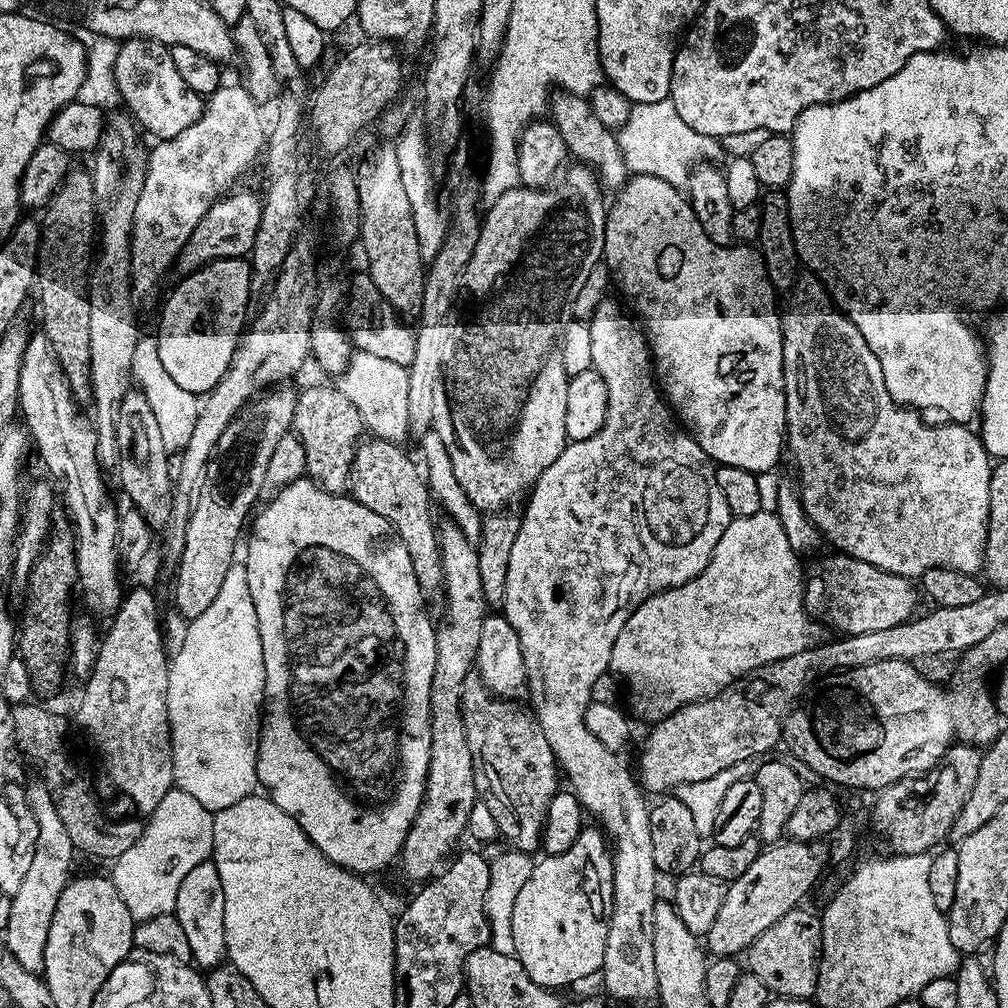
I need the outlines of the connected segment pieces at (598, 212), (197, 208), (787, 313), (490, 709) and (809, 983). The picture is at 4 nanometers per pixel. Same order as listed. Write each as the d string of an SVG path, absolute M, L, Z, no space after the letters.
M572 166L563 173L562 179L555 186L547 188L525 188L517 186L506 190L506 194L502 194L496 200L491 201L489 212L485 211L482 216L482 223L480 225L480 233L478 234L478 246L474 246L474 254L470 258L470 262L466 266L466 270L460 274L460 291L456 293L456 303L454 305L454 319L451 321L448 330L448 340L444 343L442 350L442 374L440 375L440 385L438 390L434 390L434 418L432 419L431 431L436 432L439 447L448 452L450 458L450 465L453 467L454 477L458 480L458 485L462 486L462 490L466 492L466 496L477 508L481 514L491 514L509 507L511 500L516 500L525 495L532 487L536 485L536 480L542 474L542 470L546 470L546 466L550 466L550 462L554 462L554 458L558 458L558 454L562 454L564 445L568 440L566 434L566 386L568 385L569 376L565 374L562 366L562 334L566 334L566 326L571 322L573 317L573 308L575 306L575 299L582 286L586 283L586 278L589 277L590 272L594 270L596 265L601 263L604 255L604 221L606 219L606 200L604 204L605 193L602 191L600 182L596 178L596 173L587 166Z
M221 86L214 95L207 97L202 118L198 118L198 122L194 122L194 126L190 126L187 130L182 130L182 134L178 134L178 138L159 141L155 145L157 148L149 154L148 164L146 163L144 171L142 190L138 196L138 206L134 210L134 226L132 227L132 291L137 297L155 294L156 287L160 284L160 279L168 271L173 271L176 260L180 257L180 251L186 246L190 234L194 234L198 222L202 222L202 218L208 213L213 202L220 199L222 193L232 186L230 184L234 183L255 160L257 163L258 157L266 147L266 120L264 124L263 118L260 117L260 110L262 110L261 105L251 97L250 93L243 86L237 86L237 88Z
M797 279L794 287L787 293L788 305L783 305L780 312L780 328L782 329L782 362L784 363L784 397L786 398L786 448L792 451L792 460L796 463L795 479L800 490L800 502L810 522L820 531L821 537L833 544L845 556L853 556L862 562L870 562L870 566L878 566L878 570L886 570L890 574L898 574L909 578L919 578L926 570L949 568L962 574L976 576L984 567L984 547L988 533L988 515L990 514L990 478L993 461L984 449L979 435L971 432L968 424L951 422L937 423L937 428L927 424L925 417L917 409L906 408L890 398L890 390L886 390L886 378L882 374L882 366L878 366L878 358L874 358L874 350L866 346L866 338L862 338L862 330L850 322L850 318L837 308L828 289L819 279Z
M480 686L469 687L464 694L464 721L470 738L470 754L474 758L474 786L478 800L490 810L499 835L508 839L515 851L532 854L535 848L541 847L546 810L550 810L550 802L558 791L558 765L556 755L550 750L550 742L546 742L537 713L527 712L524 706L514 700L502 700Z
M801 906L782 914L770 930L758 934L758 938L746 953L747 971L758 974L769 993L807 1000L815 997L816 983L820 977L820 954L824 950L824 925L821 917L807 912Z

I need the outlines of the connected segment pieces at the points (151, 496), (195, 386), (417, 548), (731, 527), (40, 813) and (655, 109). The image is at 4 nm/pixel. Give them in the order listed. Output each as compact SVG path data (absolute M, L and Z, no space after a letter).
M130 390L118 406L116 449L120 455L120 488L128 495L132 503L129 505L144 517L149 528L167 529L174 495L174 472L168 469L170 453L162 446L162 429L158 427L158 418L154 418L154 410L150 410L144 392Z
M247 259L216 260L213 264L207 264L206 267L198 269L197 272L187 273L183 277L184 281L173 290L172 297L165 302L164 313L160 316L160 332L157 331L155 333L155 338L158 342L158 358L162 358L162 366L166 369L166 374L170 374L170 378L174 378L174 382L178 382L178 386L182 386L182 390L190 390L197 394L207 394L228 373L228 367L232 364L232 356L236 353L237 345L240 343L242 333L246 328L246 320L244 324L244 311L247 310L248 304L250 305L248 287L250 286L251 277L252 269Z
M365 439L354 454L350 495L366 506L366 510L374 510L374 514L382 514L382 518L386 518L402 546L406 546L406 554L410 554L410 566L414 566L414 578L418 578L421 592L428 598L439 597L444 590L444 575L436 537L437 521L432 520L434 497L421 469L420 472L416 469L415 462L403 450L401 445L390 441Z
M775 512L750 514L749 516L737 516L726 526L722 538L718 538L718 546L714 546L714 554L702 570L690 582L686 582L677 588L668 588L664 592L656 592L650 598L643 600L626 618L626 626L622 626L622 634L618 634L618 639L614 642L612 651L611 671L617 672L626 683L632 687L632 704L636 707L636 712L647 722L655 722L666 718L674 710L678 710L684 704L698 702L726 690L731 684L738 680L743 680L746 676L753 675L760 668L765 668L767 664L773 664L779 660L790 658L794 654L802 654L807 648L815 648L821 643L820 628L808 617L808 612L804 609L806 605L806 572L800 569L801 557L786 542L786 530L782 530L782 522L776 517Z
M43 782L29 783L27 789L28 802L38 826L38 838L34 846L34 862L30 862L30 870L26 878L22 878L20 889L11 896L10 922L6 922L2 930L2 942L10 954L26 966L26 970L40 974L44 970L46 938L54 918L54 906L58 906L58 898L62 898L62 890L68 885L74 849L70 834L66 834L66 826L62 826L62 818L58 818L58 810L54 810L47 786Z
M671 98L662 102L632 104L628 119L618 129L618 139L629 173L637 176L662 178L662 182L668 182L670 186L677 190L683 189L687 185L688 175L695 164L716 162L719 161L719 156L722 156L721 141L715 136L698 134L698 130L690 130L690 126L686 126L686 122L682 122L682 117L678 115L678 110L674 110L674 102Z

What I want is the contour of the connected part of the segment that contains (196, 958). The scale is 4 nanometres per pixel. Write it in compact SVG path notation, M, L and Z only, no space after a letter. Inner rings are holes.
M207 860L194 866L178 886L175 913L189 939L192 960L197 967L210 970L227 955L225 950L225 895L215 861Z

